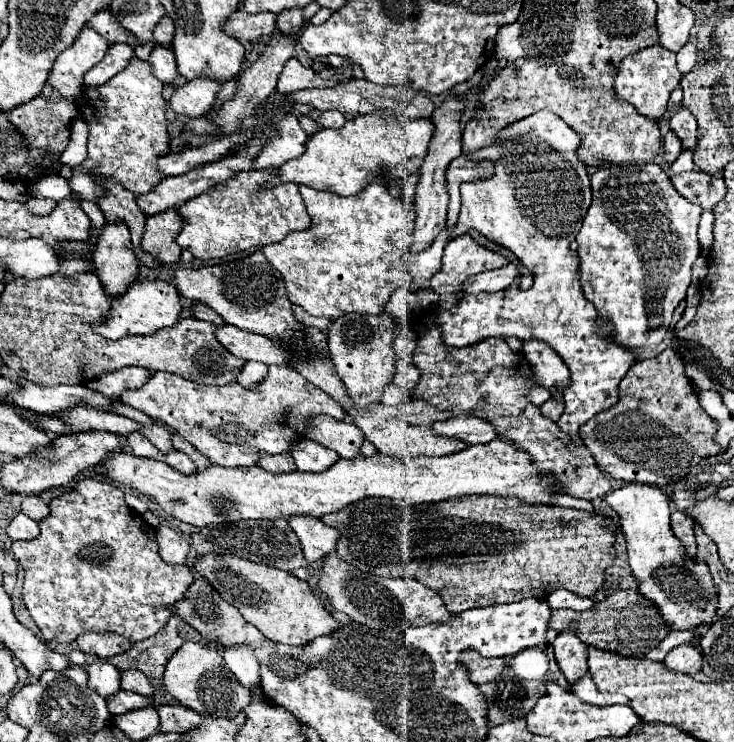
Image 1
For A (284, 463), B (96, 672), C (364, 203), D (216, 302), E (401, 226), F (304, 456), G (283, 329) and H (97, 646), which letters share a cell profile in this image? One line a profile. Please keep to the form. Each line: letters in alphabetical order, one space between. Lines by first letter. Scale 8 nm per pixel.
A
B
C E
D G
F
H

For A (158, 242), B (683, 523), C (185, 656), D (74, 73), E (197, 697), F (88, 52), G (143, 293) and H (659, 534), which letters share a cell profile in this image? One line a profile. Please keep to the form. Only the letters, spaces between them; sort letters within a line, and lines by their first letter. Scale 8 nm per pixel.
A
B
C E
D F
G
H

